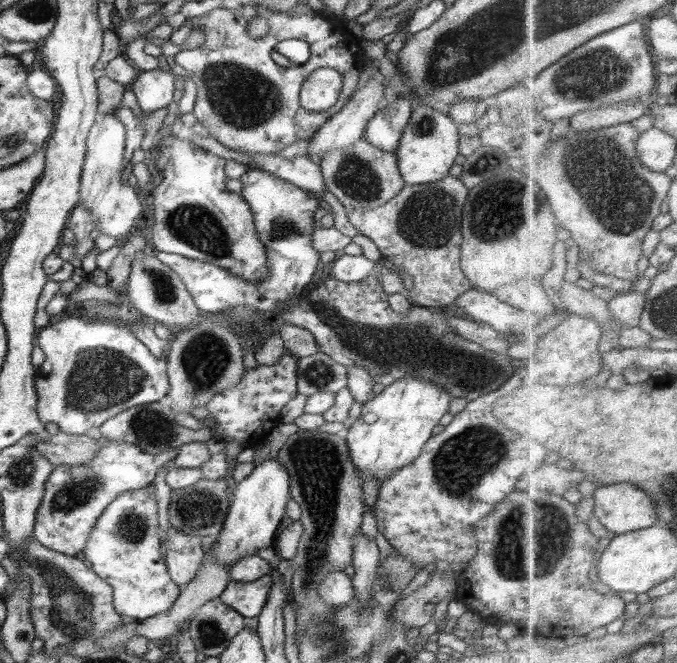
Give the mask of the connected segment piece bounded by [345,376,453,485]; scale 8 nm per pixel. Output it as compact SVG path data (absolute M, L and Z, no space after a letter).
M405 376L405 378L400 378L396 380L393 384L386 386L378 396L374 396L372 400L366 401L366 403L362 406L361 414L353 421L348 423L348 435L345 438L346 444L348 445L348 453L350 453L350 459L352 459L352 463L358 467L358 471L360 471L360 477L362 477L363 482L367 479L376 478L379 480L379 485L381 482L385 482L396 469L400 469L402 466L406 466L410 464L410 462L414 461L414 459L420 456L422 453L423 446L428 442L428 439L432 436L432 430L435 426L439 425L439 421L444 416L444 414L449 412L450 402L453 400L453 397L450 394L446 393L444 388L441 388L439 384L433 384L433 382L425 382L425 380L421 380L421 378L413 378L412 376Z

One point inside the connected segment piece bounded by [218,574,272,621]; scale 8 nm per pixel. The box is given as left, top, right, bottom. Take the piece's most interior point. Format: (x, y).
(247, 598)

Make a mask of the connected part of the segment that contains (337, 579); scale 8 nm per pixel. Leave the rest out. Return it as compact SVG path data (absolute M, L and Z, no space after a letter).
M332 571L324 577L322 585L318 585L318 595L330 607L344 607L354 597L354 587L351 577L344 571Z

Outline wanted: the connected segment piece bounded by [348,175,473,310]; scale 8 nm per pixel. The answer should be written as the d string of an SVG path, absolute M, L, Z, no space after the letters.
M451 175L442 180L425 185L405 185L398 194L382 206L372 209L356 209L348 213L348 220L368 236L374 246L378 246L381 258L392 262L394 266L402 266L402 270L412 276L414 286L405 294L414 305L428 307L432 310L453 308L454 300L473 288L472 283L461 269L462 233L460 232L464 204L468 200L470 189L458 178Z

